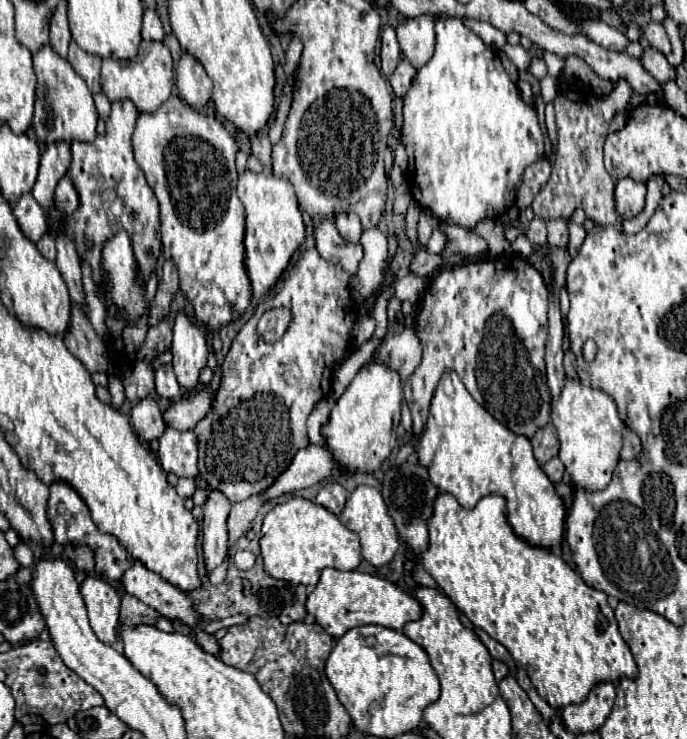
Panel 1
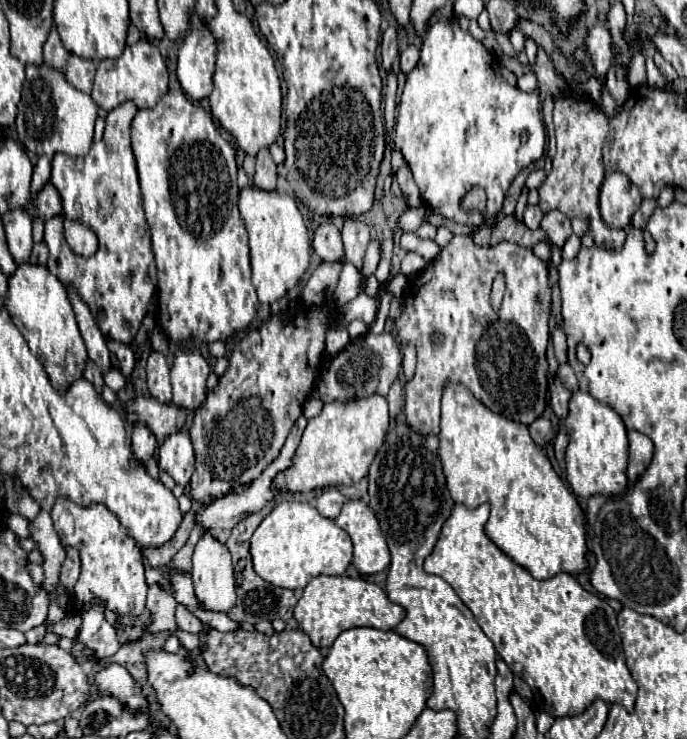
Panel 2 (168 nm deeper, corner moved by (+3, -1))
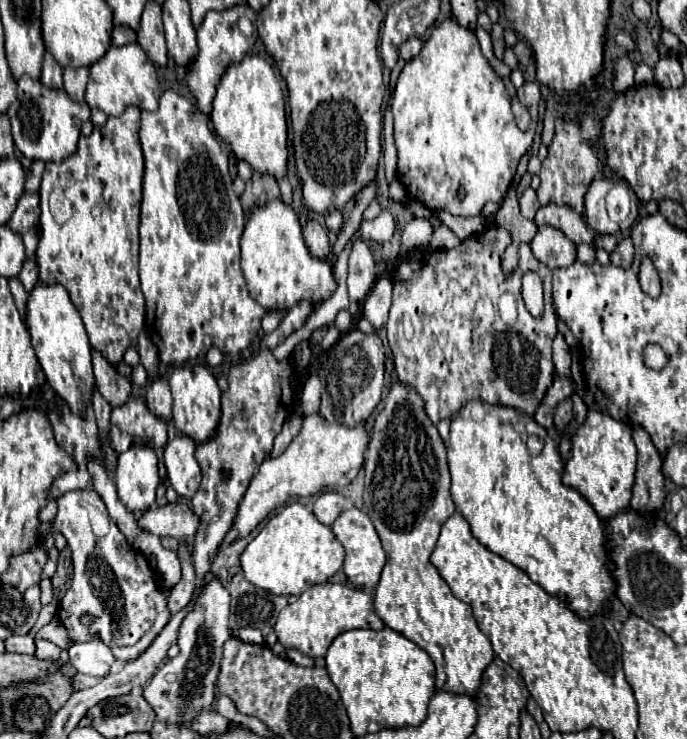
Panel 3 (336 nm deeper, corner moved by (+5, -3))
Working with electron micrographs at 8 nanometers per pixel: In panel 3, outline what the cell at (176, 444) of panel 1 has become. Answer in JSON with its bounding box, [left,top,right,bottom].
[164,435,200,499]

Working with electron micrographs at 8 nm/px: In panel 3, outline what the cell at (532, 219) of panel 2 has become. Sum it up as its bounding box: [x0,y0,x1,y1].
[520,187,540,219]

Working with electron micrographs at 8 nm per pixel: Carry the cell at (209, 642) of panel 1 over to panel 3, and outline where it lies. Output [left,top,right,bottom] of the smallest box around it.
[168,543,196,615]

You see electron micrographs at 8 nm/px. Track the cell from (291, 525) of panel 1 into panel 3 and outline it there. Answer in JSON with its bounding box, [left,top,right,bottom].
[242,503,344,595]

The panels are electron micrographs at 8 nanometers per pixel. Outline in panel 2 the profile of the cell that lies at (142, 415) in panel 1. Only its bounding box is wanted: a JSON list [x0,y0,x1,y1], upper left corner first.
[132,425,156,465]

